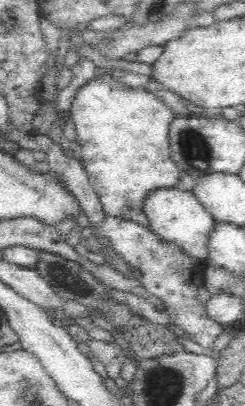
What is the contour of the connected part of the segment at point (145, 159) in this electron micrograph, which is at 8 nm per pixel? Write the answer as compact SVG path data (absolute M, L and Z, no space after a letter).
M98 72L81 86L71 102L69 112L75 124L76 138L82 145L83 168L102 211L116 219L136 222L142 229L154 232L143 210L145 201L157 191L175 189L183 175L171 158L169 132L176 113L146 88L134 90L122 86L109 72Z

